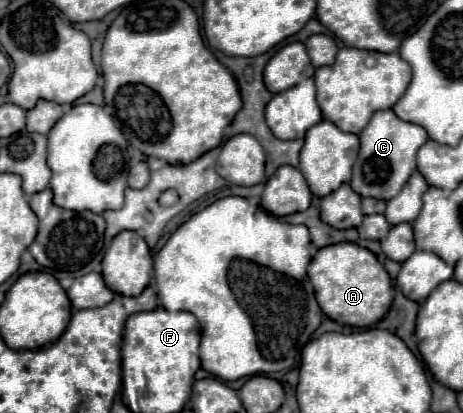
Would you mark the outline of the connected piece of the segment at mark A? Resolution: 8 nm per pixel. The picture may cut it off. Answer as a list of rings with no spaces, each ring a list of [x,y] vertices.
[[[335,243],[321,247],[309,263],[307,275],[313,283],[321,311],[341,325],[371,327],[389,311],[393,301],[393,283],[389,273],[369,249],[359,247],[357,243]]]

